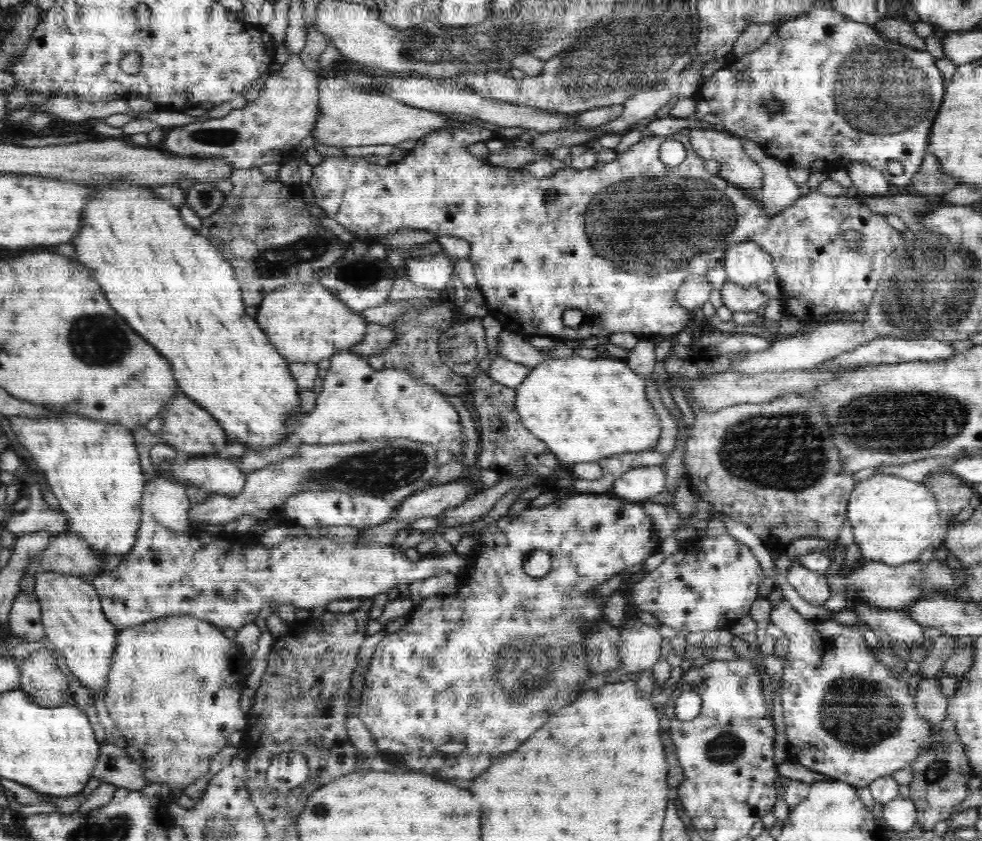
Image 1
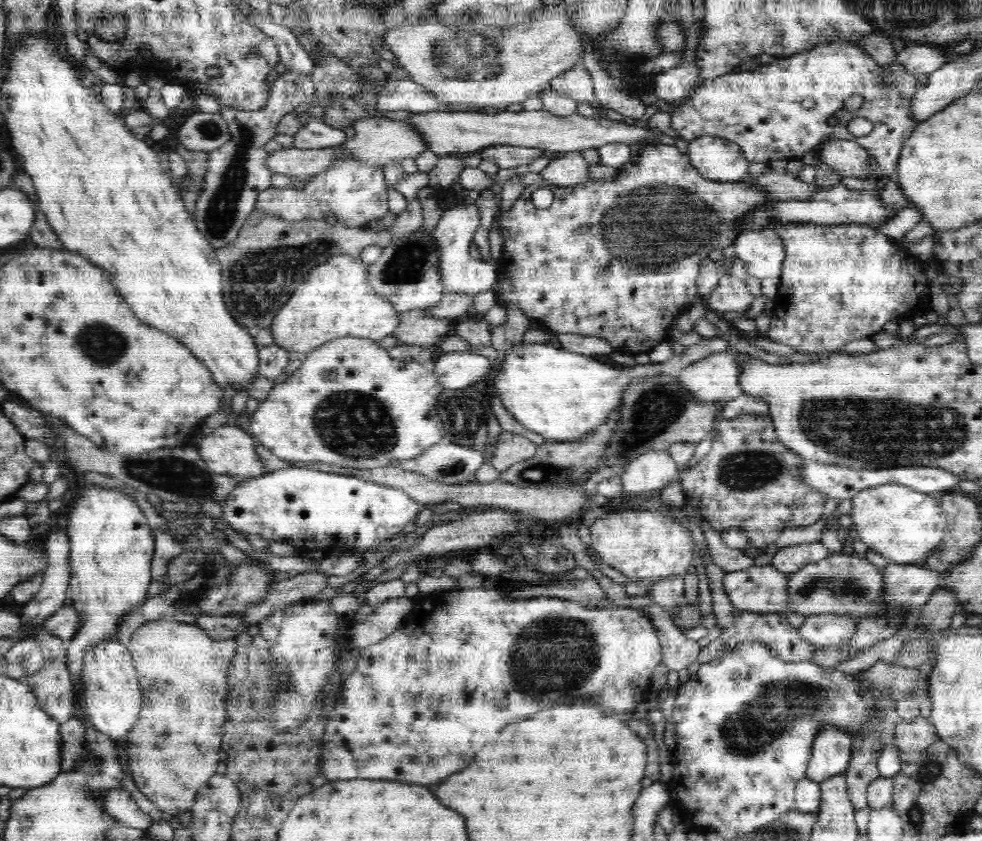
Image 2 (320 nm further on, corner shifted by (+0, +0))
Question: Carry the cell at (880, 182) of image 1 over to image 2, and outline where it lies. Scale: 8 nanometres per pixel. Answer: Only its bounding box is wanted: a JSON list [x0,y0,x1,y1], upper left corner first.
[818,140,870,179]

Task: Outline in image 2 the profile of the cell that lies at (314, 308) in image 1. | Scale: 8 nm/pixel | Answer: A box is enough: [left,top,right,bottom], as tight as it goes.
[270,256,401,353]

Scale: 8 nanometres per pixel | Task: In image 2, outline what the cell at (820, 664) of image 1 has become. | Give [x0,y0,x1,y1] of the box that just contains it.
[806,724,852,783]

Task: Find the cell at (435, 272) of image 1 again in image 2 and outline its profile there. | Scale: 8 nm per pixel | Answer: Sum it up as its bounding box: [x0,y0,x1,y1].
[433,203,496,296]

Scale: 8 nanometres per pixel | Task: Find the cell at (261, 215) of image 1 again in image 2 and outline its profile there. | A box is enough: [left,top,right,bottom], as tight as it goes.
[216,200,423,328]

